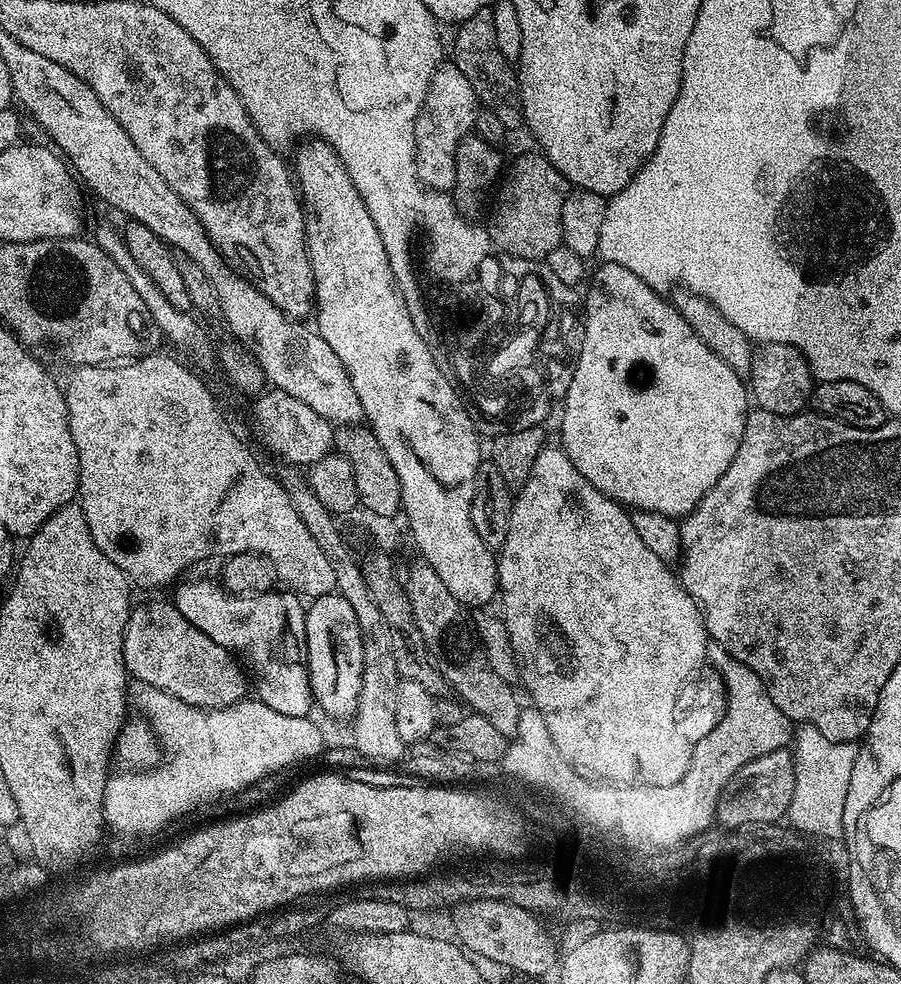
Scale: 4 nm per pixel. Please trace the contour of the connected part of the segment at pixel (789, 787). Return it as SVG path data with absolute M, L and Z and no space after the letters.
M779 748L762 758L754 758L730 778L716 803L715 823L725 829L746 828L754 824L774 824L783 821L794 796L795 766L793 753Z

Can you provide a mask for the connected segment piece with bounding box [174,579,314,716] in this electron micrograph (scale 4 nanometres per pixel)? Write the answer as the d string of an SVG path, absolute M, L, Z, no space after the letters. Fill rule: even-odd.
M215 579L187 580L180 582L185 584L175 585L174 603L182 618L198 626L206 638L214 638L218 646L239 657L251 679L252 676L256 679L255 699L270 706L270 710L278 710L278 714L308 716L314 701L304 655L306 608L301 597L291 590L273 590L234 598L233 593Z

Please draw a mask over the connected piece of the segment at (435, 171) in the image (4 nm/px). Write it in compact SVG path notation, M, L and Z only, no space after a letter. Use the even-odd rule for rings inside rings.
M451 62L441 63L432 76L426 98L420 107L420 113L416 116L414 126L414 142L416 143L416 173L425 188L439 188L448 190L456 183L456 151L461 140L469 135L476 127L476 113L478 101L474 90L470 90L470 82L466 82L462 70L458 70Z

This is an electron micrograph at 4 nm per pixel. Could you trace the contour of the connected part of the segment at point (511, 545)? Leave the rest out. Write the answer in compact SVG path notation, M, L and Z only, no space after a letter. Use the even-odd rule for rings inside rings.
M546 446L534 458L534 466L530 466L530 478L515 493L510 514L510 530L506 530L506 542L498 550L498 605L504 617L504 625L510 634L510 646L520 665L520 680L528 687L532 695L531 703L541 712L550 736L557 746L558 752L564 752L567 758L572 757L582 766L582 770L592 768L595 772L604 773L612 779L621 780L625 786L670 786L676 784L682 774L690 766L690 758L702 738L718 726L724 717L726 693L719 679L704 680L697 692L688 696L688 704L684 704L684 691L688 683L703 670L708 660L710 637L704 625L704 616L694 598L680 585L680 577L672 572L669 565L658 554L654 554L638 538L629 509L604 496L597 488L590 486L582 474L570 462L570 458L559 446Z

